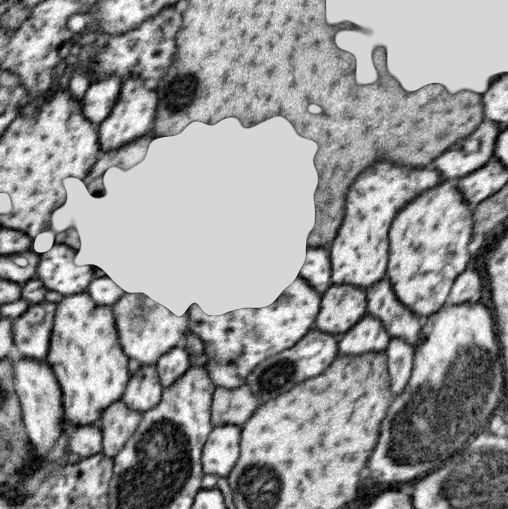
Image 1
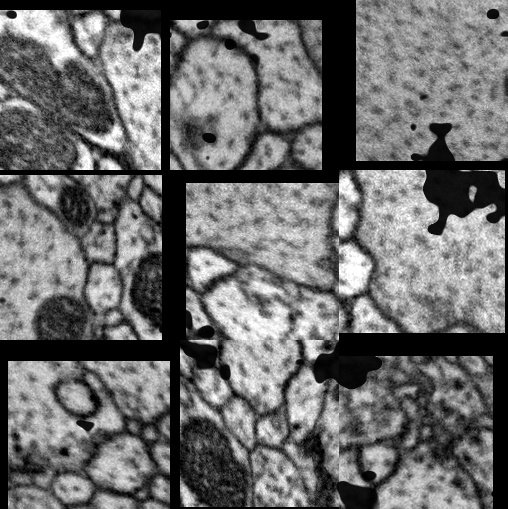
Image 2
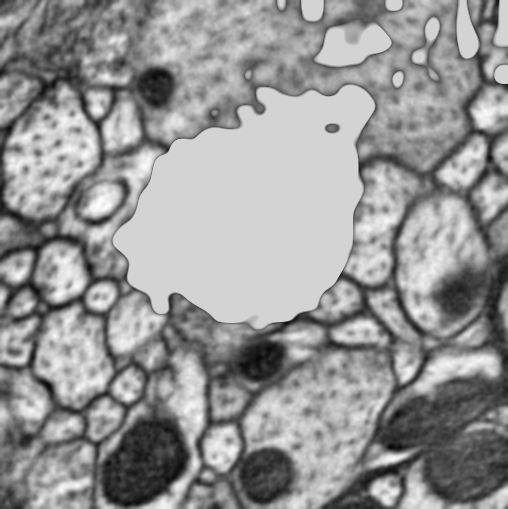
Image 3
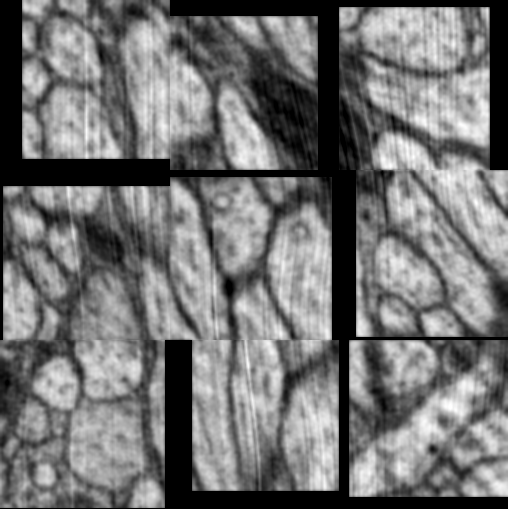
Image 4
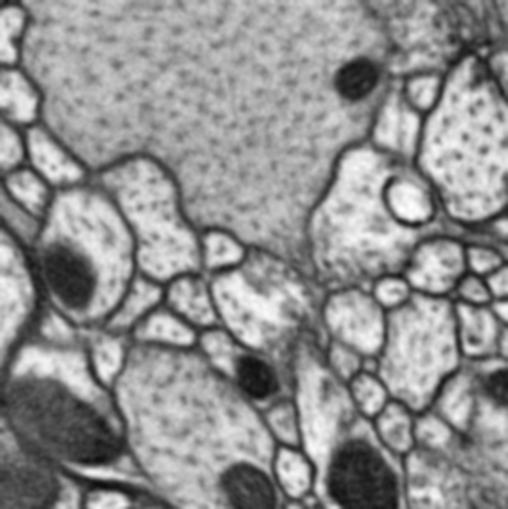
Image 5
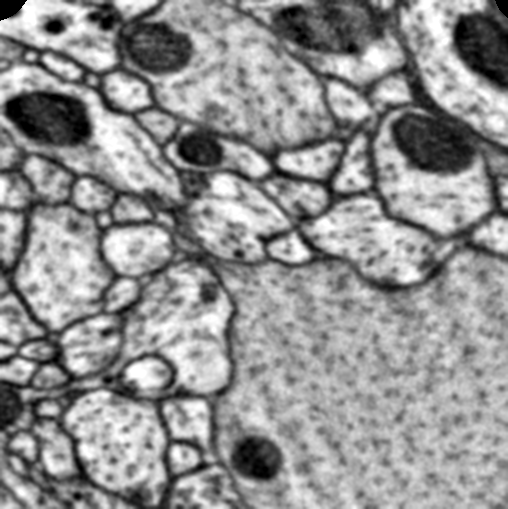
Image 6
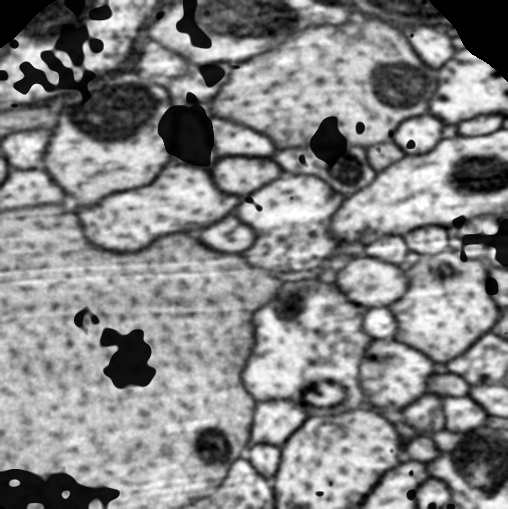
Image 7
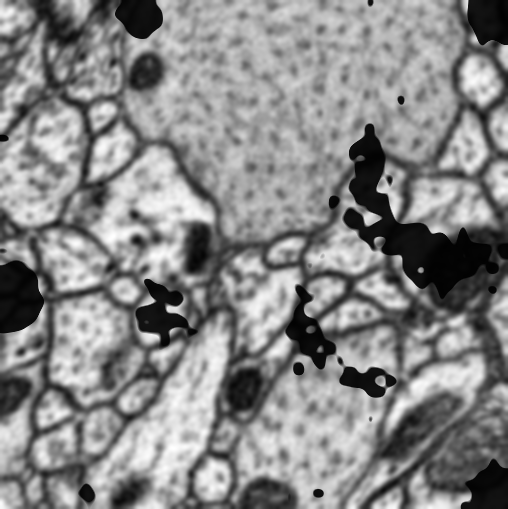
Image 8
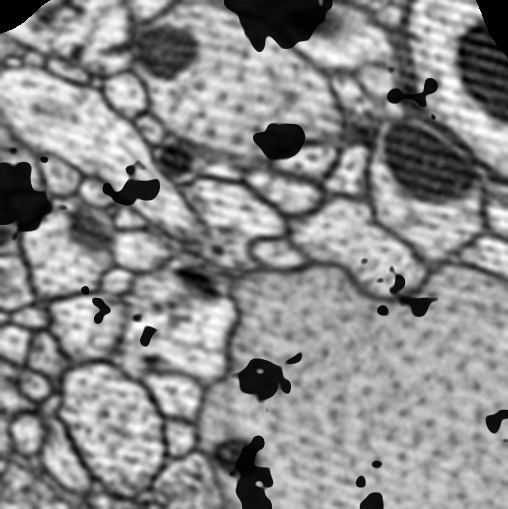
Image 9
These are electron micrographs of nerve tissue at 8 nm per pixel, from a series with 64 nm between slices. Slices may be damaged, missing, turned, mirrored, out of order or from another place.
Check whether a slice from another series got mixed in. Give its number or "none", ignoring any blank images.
4

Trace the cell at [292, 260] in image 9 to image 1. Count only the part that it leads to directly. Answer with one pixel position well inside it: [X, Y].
[312, 267]

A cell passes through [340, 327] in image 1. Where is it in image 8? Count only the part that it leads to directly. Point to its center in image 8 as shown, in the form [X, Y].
[324, 290]

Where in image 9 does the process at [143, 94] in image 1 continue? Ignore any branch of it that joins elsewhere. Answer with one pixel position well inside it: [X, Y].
[174, 396]

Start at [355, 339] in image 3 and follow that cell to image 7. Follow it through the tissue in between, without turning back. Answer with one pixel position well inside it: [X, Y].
[233, 138]

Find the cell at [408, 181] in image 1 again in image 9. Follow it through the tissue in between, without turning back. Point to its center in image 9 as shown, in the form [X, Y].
[346, 234]

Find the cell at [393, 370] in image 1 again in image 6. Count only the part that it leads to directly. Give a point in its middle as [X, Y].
[351, 107]

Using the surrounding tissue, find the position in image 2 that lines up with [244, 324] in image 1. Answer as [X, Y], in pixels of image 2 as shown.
[281, 339]

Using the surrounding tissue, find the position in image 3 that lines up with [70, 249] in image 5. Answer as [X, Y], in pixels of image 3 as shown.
[458, 260]

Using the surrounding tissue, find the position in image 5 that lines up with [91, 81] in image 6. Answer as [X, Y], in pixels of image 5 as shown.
[314, 502]

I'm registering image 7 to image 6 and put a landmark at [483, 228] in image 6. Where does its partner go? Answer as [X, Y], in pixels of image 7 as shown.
[52, 184]

